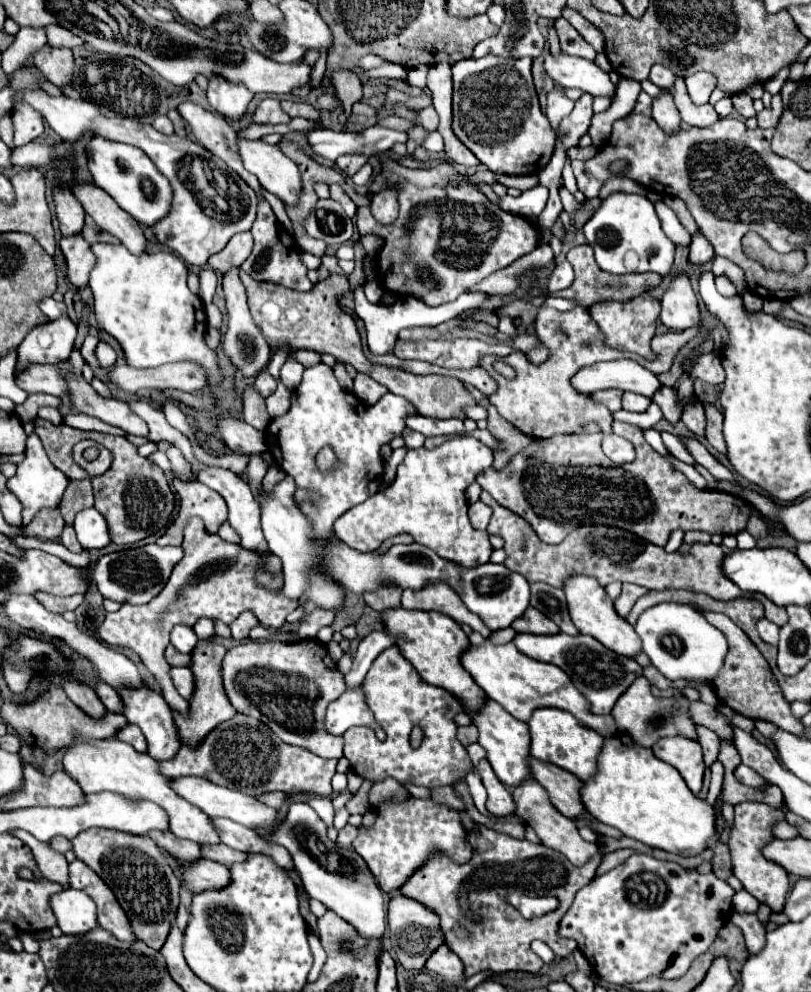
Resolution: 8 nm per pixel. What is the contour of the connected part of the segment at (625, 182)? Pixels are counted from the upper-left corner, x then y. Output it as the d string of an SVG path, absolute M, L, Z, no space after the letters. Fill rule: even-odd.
M614 177L614 179L608 179L606 185L600 189L600 199L604 199L606 195L610 193L616 193L616 191L624 191L624 193L642 193L646 195L644 187L640 187L636 181L628 179L628 177Z

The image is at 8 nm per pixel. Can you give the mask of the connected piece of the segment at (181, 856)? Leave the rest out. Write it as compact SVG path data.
M152 831L148 837L154 839L154 843L158 847L162 847L170 855L174 855L174 859L180 861L180 863L184 863L184 865L202 859L202 853L200 853L198 843L190 843L188 839L178 839L178 837L174 837L174 833L168 833L166 831L166 835L162 835L158 831Z

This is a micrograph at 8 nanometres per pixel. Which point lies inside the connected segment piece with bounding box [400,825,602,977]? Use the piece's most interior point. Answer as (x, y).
(501, 941)

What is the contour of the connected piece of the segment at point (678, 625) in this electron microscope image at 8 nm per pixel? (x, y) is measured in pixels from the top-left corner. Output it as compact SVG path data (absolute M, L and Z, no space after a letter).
M658 603L640 613L634 629L642 639L642 651L650 657L652 665L670 681L700 679L710 683L720 671L728 653L726 637L716 627L712 627L700 611L690 605Z

